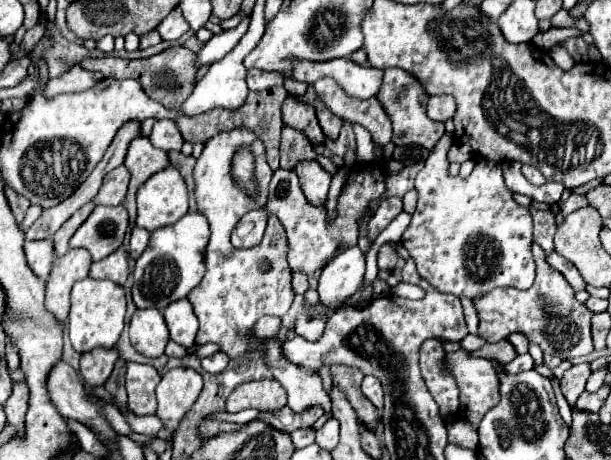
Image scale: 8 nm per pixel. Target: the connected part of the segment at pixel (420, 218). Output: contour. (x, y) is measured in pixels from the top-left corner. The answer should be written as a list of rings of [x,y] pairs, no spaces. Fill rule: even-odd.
[[[448,132],[438,140],[430,152],[424,168],[416,176],[418,206],[412,214],[412,222],[402,234],[402,244],[416,262],[418,274],[430,282],[436,290],[454,296],[478,298],[500,286],[514,286],[526,290],[534,282],[534,260],[530,252],[532,244],[532,216],[530,210],[516,204],[512,190],[504,184],[500,164],[482,160],[468,178],[448,176],[447,153],[453,144]]]

